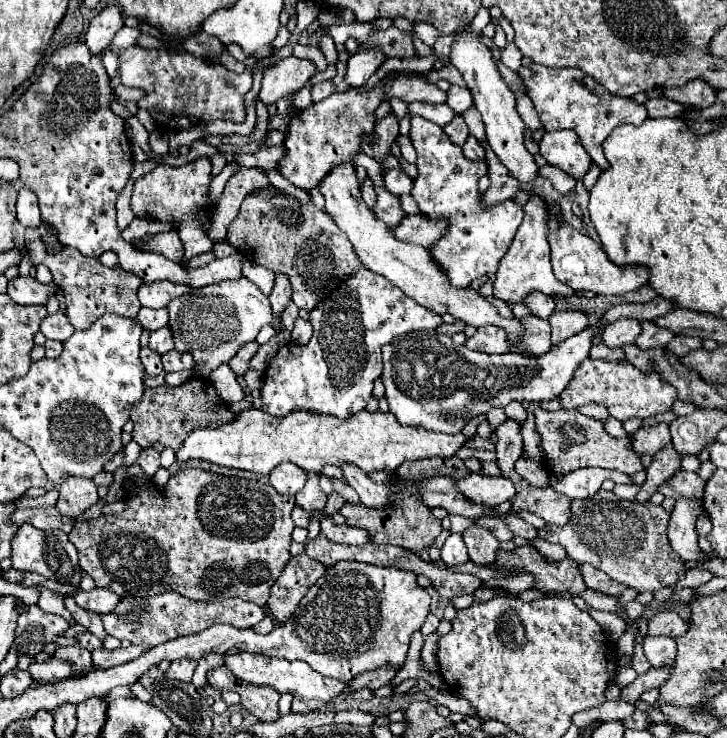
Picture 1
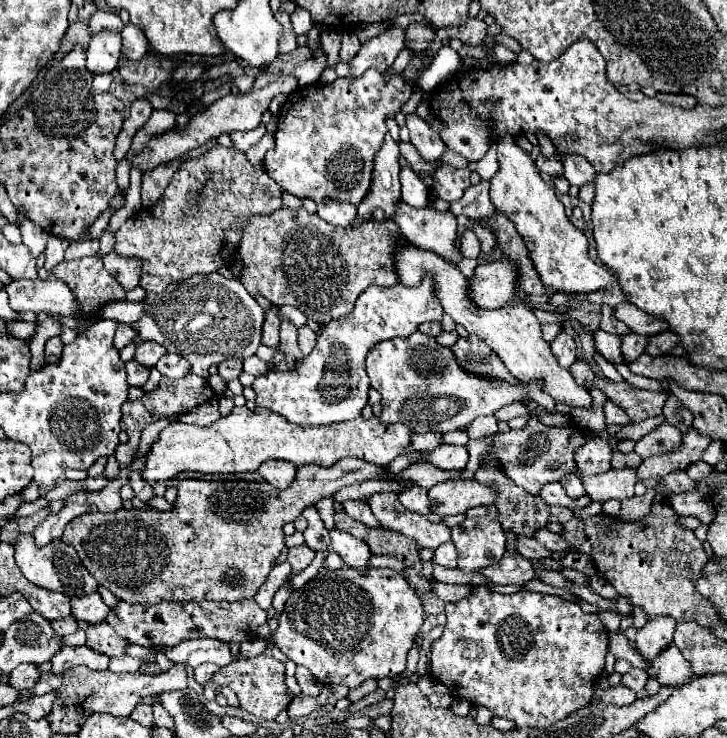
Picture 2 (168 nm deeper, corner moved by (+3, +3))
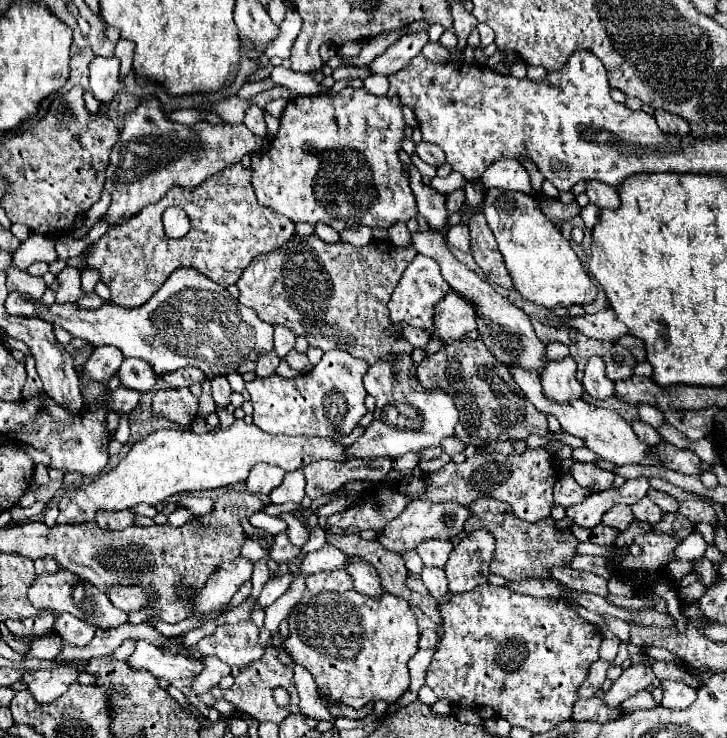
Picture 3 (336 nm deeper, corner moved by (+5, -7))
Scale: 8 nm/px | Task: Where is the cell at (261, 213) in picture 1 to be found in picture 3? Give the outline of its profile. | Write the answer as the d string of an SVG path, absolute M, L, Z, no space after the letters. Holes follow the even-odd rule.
M316 234L310 236L294 236L286 244L282 244L278 250L270 250L266 254L260 254L252 260L252 264L242 272L238 280L240 296L238 300L252 308L264 322L270 324L282 324L294 330L298 336L306 336L310 346L318 346L324 352L326 350L346 350L352 352L352 356L366 360L368 364L374 364L380 356L386 356L388 352L410 352L414 350L408 342L404 344L392 344L384 336L384 328L388 328L388 308L390 296L402 278L406 266L414 260L416 250L412 246L396 246L390 244L390 240L372 240L366 246L350 246L344 242L328 244L322 242Z

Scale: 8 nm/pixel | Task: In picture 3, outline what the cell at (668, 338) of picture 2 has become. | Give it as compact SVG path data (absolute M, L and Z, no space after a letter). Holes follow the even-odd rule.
M624 336L618 344L622 344L624 348L628 348L632 352L632 356L636 356L638 362L646 360L646 344L640 338L636 338L636 336Z

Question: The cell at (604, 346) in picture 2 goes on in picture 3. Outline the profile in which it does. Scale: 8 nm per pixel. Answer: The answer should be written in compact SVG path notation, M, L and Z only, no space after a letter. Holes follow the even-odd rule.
M592 356L584 368L584 390L594 398L608 398L614 394L614 382L606 378L606 366L600 356Z

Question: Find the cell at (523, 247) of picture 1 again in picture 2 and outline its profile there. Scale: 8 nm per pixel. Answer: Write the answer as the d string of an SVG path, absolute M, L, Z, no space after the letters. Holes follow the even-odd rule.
M500 258L490 264L480 262L470 278L470 300L484 310L500 308L514 298L518 288L516 278L516 266L508 258Z

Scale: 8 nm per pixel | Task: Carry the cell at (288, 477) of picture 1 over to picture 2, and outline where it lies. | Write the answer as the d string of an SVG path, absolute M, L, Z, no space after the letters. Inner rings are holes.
M270 460L270 462L264 462L260 468L258 468L258 474L270 482L272 486L276 488L288 488L290 482L294 480L294 474L296 474L296 466L292 462L278 462L278 460Z

